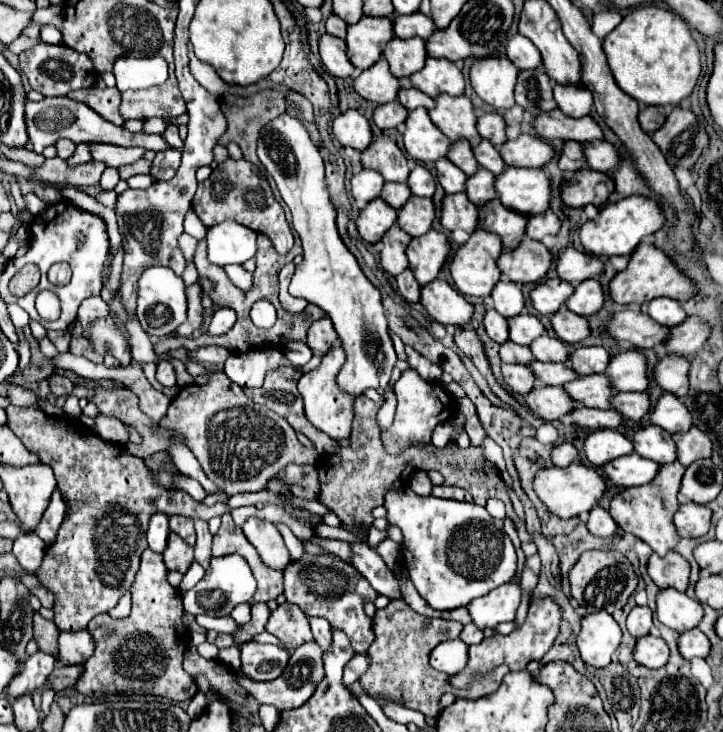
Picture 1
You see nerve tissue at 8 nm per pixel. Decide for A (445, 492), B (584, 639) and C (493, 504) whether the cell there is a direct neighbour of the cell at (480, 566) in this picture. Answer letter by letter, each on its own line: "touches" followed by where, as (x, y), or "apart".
A: touches (450, 499)
B: apart
C: touches (491, 514)

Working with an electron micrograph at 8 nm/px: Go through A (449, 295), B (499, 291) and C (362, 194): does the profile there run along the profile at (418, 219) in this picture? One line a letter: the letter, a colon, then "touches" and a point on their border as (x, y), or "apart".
A: apart
B: apart
C: apart

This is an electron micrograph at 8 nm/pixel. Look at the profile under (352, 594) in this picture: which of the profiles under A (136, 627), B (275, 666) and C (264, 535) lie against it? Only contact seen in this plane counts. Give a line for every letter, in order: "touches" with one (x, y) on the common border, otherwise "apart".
A: apart
B: apart
C: touches (286, 564)

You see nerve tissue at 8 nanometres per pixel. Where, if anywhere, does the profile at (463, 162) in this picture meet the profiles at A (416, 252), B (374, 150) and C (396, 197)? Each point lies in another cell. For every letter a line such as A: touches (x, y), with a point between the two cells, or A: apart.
A: apart
B: apart
C: apart

